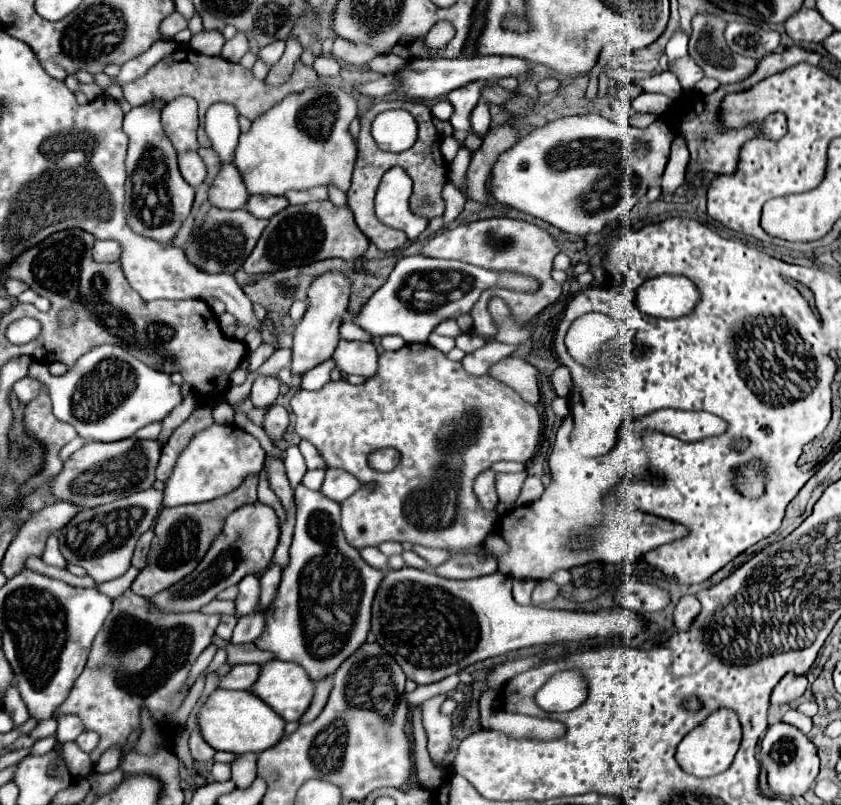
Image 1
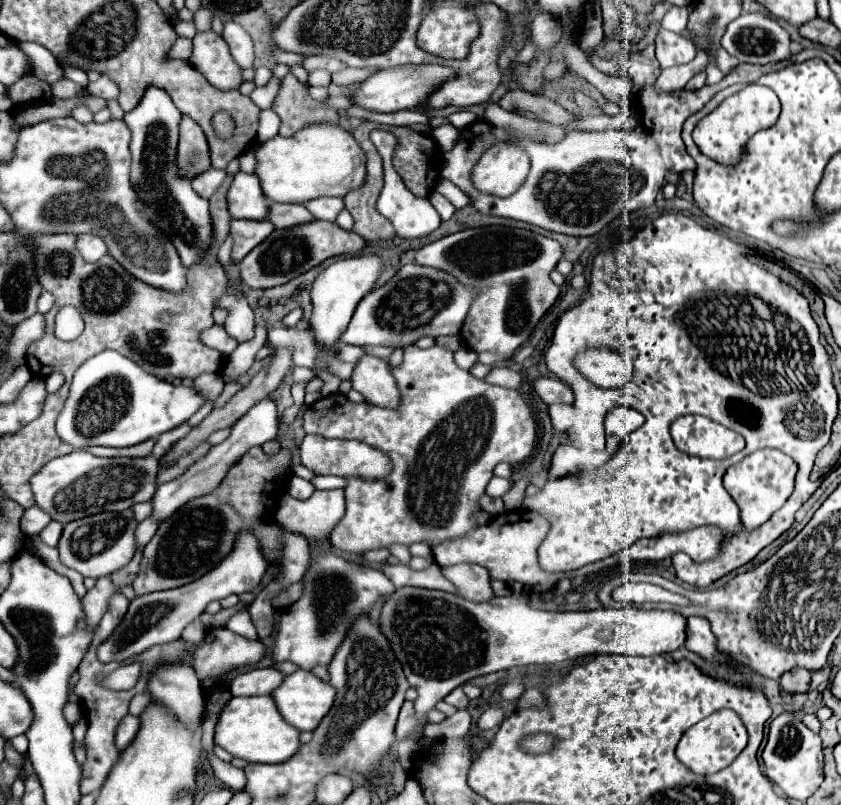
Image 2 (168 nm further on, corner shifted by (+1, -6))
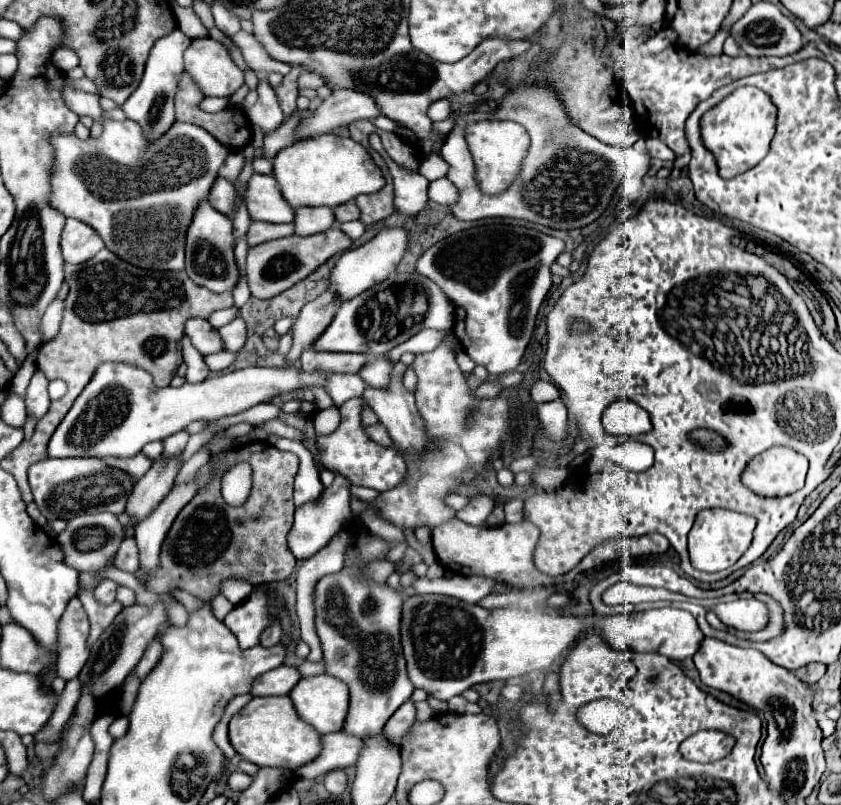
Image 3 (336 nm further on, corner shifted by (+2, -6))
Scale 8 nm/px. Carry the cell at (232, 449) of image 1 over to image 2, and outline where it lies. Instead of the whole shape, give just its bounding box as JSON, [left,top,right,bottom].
[134,518,158,548]

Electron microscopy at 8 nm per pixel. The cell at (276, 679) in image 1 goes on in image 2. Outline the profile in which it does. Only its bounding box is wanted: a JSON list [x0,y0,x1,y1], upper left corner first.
[272,670,336,732]

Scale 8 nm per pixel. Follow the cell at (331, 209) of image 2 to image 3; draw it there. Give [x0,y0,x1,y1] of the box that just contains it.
[333,200,359,222]

